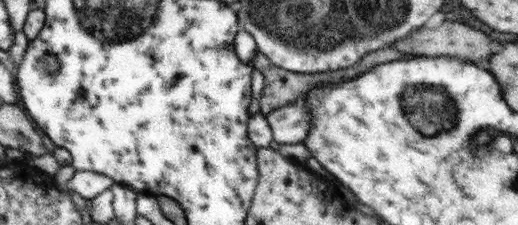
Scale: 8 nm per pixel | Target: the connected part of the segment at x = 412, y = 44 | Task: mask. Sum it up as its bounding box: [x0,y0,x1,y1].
[396,21,492,61]

